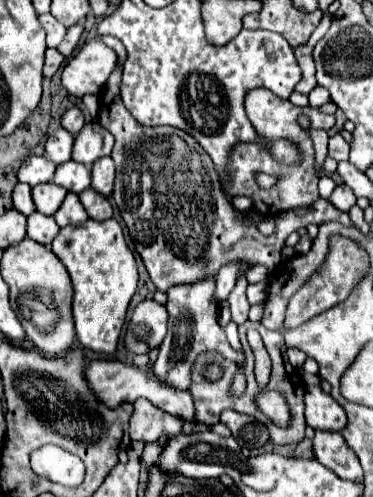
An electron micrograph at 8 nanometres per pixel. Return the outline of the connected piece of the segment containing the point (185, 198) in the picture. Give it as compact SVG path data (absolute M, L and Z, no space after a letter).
M103 36L101 40L118 55L117 68L99 94L99 124L115 136L111 152L111 158L117 164L113 200L119 206L133 246L143 258L157 290L167 292L175 284L207 280L207 276L217 276L219 268L228 263L241 263L247 267L260 264L273 272L281 262L283 234L287 238L297 228L327 220L351 226L349 216L325 198L319 198L307 208L281 212L277 230L271 236L263 236L249 214L245 214L247 224L239 224L241 212L231 208L221 190L215 166L207 152L199 148L199 142L181 128L147 128L127 112L119 96L119 78L127 57L126 49L112 36Z

